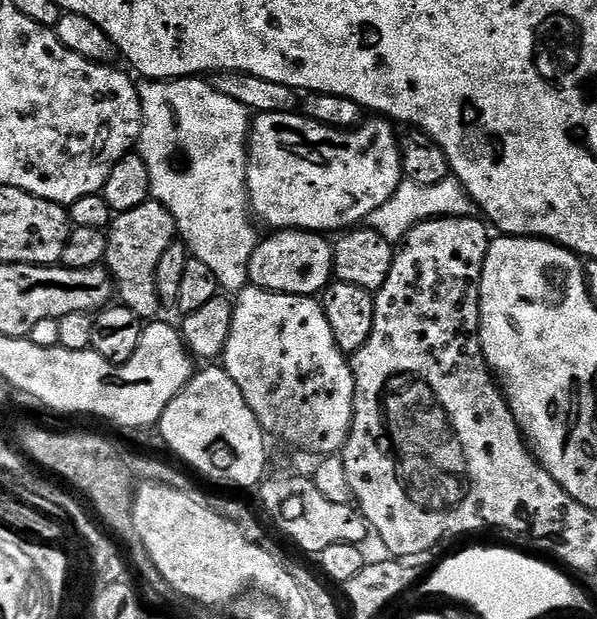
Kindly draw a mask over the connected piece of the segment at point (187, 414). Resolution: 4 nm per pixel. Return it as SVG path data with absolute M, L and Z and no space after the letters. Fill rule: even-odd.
M210 365L207 371L199 370L190 384L166 406L160 420L162 439L187 463L195 467L202 475L215 479L218 483L231 483L234 487L254 487L267 478L266 443L268 436L262 430L260 421L256 421L256 413L248 409L248 401L244 401L244 393L240 393L240 385L228 377L221 366Z

